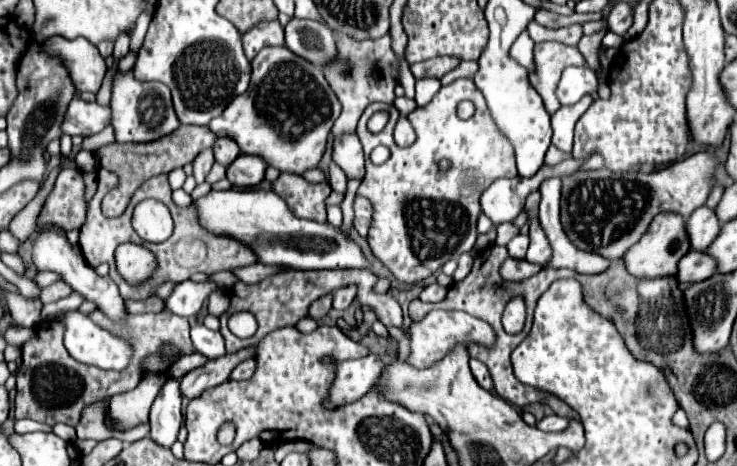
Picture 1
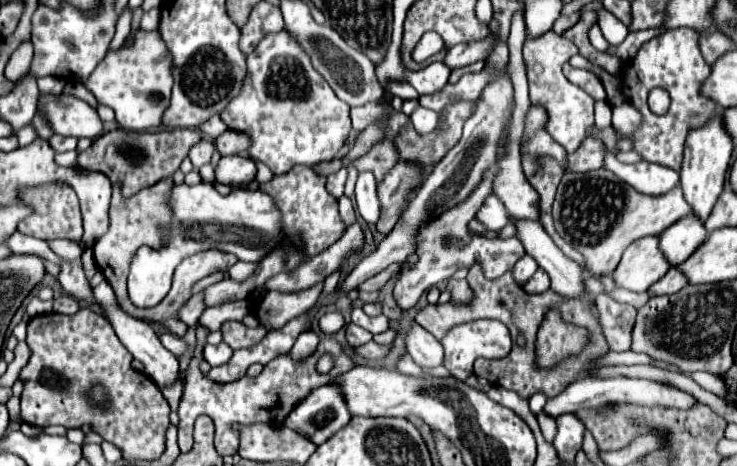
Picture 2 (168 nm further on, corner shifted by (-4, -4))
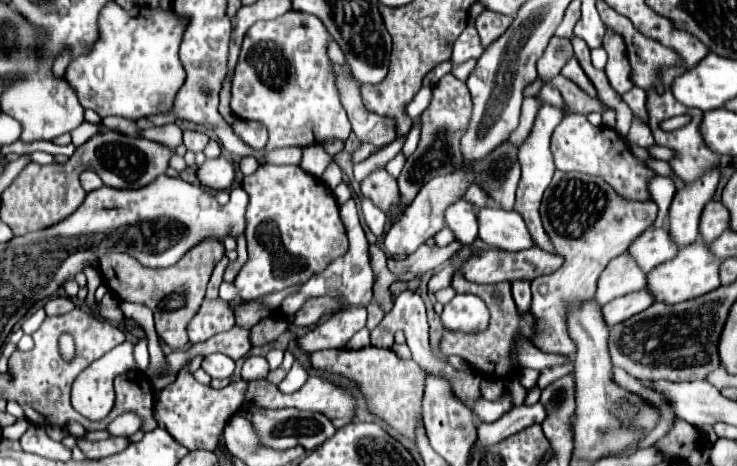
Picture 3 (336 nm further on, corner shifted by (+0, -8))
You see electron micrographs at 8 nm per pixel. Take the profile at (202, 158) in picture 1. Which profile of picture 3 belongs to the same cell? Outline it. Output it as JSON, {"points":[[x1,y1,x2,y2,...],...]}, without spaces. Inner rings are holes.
{"points":[[184,131,184,145,186,145,186,149,190,149,194,153,204,151,208,141,210,141,210,135,204,131]]}

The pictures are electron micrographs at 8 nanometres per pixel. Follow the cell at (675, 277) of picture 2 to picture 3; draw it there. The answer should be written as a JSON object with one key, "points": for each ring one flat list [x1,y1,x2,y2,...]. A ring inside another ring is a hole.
{"points":[[646,289,642,291,636,291,636,293,630,293,630,295,624,295,624,297,618,297,606,305,602,305,602,317,604,317,604,323,608,327,616,325,616,323,622,323,624,319,630,319,632,315,644,311,646,307,652,305,652,297,650,293,646,293]]}

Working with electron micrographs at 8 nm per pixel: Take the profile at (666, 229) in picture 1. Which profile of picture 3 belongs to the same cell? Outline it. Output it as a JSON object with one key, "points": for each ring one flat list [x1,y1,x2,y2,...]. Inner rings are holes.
{"points":[[622,253,622,255,614,257,600,273,594,301,604,305,616,297,640,291,644,287,646,287,646,275,642,275,642,271,638,271,638,267,636,267,634,259,630,259,630,255]]}

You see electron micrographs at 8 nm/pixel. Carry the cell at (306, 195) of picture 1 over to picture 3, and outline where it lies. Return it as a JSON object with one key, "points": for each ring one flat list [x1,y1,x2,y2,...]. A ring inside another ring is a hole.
{"points":[[260,165,252,175,244,177,242,187,250,195,246,209,248,261,234,281,242,299,258,299,292,285,302,285,312,275,322,273,330,261,342,257,348,251,348,237,340,219,336,197,322,179,308,175,302,171,302,167,296,165]]}

